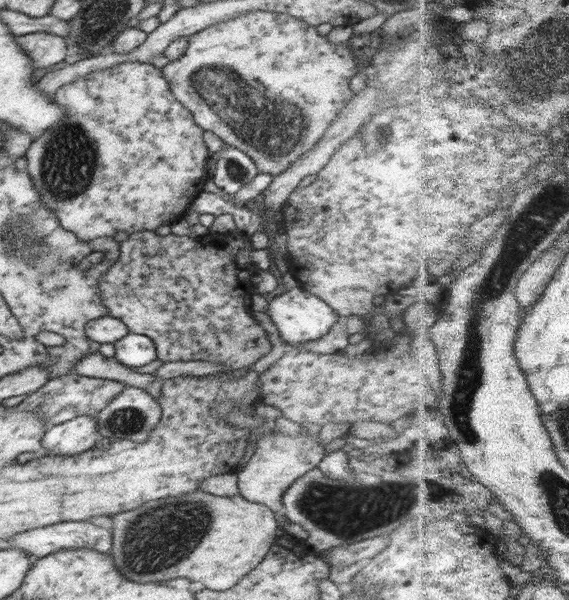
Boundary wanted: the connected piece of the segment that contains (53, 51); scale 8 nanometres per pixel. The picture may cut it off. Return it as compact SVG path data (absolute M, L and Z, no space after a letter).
M44 31L22 35L16 39L16 44L32 60L34 70L61 66L66 55L70 54L63 37Z

